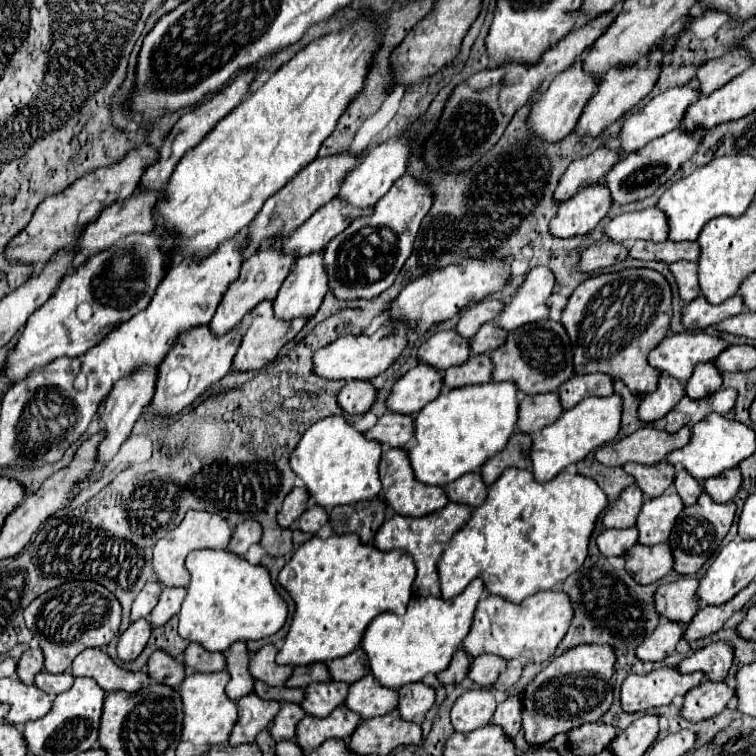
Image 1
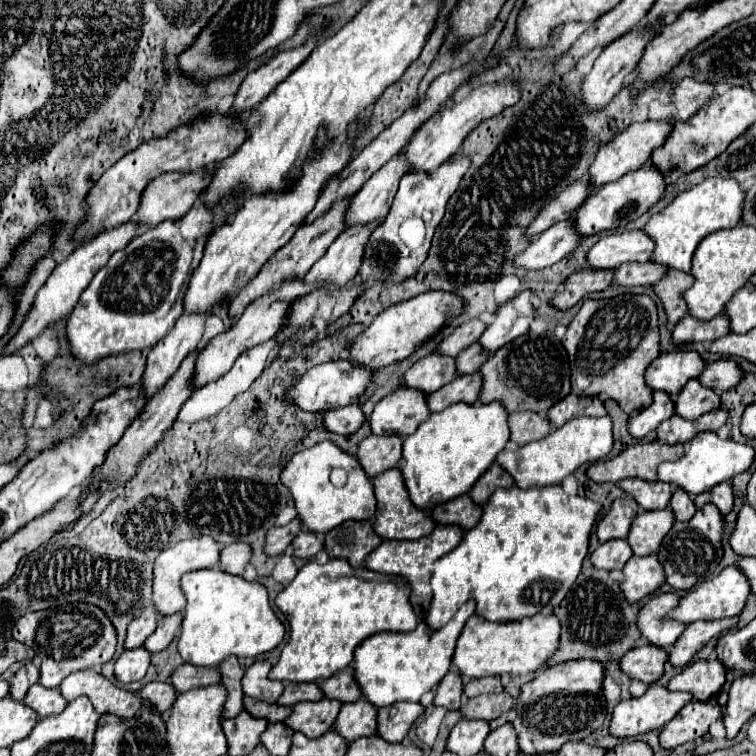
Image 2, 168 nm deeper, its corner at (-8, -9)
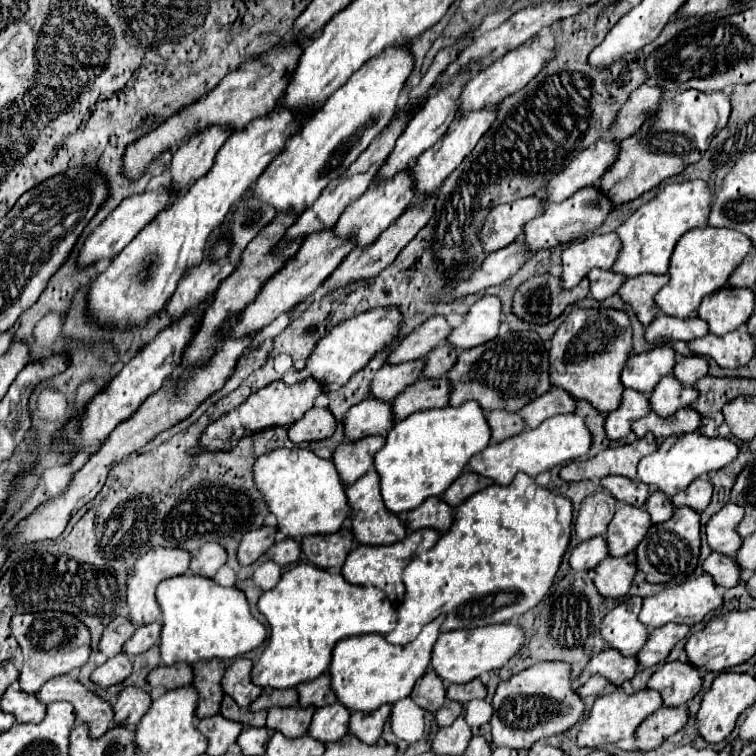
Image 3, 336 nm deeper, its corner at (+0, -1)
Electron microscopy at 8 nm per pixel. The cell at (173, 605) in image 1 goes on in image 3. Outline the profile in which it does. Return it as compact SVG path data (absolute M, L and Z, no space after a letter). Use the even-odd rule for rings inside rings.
M147 624L147 626L141 626L133 632L133 636L123 644L123 652L127 656L137 656L137 654L143 654L147 652L151 646L155 646L159 640L159 624Z

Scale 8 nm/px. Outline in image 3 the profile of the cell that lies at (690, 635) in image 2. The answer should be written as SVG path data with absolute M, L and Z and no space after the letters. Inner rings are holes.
M665 624L663 628L655 628L649 634L643 650L637 654L637 662L639 662L641 670L661 664L667 658L667 654L671 652L671 648L679 640L683 640L687 634L689 634L689 626L685 626L685 624Z

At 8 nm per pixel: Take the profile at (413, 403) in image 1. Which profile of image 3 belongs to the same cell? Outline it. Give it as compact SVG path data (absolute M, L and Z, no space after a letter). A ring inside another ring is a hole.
M367 398L355 406L351 406L343 416L343 432L345 440L355 442L371 434L387 434L393 426L393 410L391 404L379 402L375 398Z

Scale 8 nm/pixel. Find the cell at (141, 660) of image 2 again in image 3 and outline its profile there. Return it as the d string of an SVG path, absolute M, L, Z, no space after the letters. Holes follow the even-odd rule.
M117 654L115 658L109 658L103 666L95 668L91 674L91 682L97 684L99 688L109 688L113 684L121 684L133 670L131 658L127 654Z

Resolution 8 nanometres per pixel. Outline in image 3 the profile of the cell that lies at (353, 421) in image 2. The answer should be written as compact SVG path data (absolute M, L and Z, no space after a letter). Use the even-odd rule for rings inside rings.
M311 408L301 420L289 426L289 440L293 444L317 442L329 438L335 432L335 418L327 408Z

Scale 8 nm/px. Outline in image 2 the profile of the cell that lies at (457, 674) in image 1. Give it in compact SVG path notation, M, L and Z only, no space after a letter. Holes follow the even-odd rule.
M449 670L437 686L435 706L445 706L451 710L461 708L461 696L463 696L463 680L461 680L459 672Z

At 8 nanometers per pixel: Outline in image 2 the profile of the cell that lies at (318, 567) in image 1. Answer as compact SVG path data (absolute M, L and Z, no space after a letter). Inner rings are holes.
M315 558L309 560L295 580L283 588L283 592L277 594L275 604L279 610L287 616L291 624L291 638L287 646L281 652L279 662L269 672L269 678L273 680L289 680L289 682L321 682L335 672L347 668L353 662L355 648L369 638L371 634L389 630L389 632L409 632L417 626L417 616L411 608L411 602L407 600L407 582L369 582L363 578L357 578L353 574L351 564L347 560L327 560L327 564L319 564Z

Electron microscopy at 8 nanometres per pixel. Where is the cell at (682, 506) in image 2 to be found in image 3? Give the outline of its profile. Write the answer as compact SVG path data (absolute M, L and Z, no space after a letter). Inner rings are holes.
M655 490L655 492L647 498L645 508L647 508L653 524L659 524L659 522L663 522L663 520L669 520L669 516L673 514L671 500L669 500L663 492L659 492L659 490Z

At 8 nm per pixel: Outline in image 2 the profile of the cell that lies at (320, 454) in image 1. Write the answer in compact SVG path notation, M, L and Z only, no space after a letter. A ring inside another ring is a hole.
M323 440L307 450L297 452L283 468L283 484L295 498L301 522L315 534L327 534L343 520L367 520L375 514L375 490L371 488L371 478L359 464L357 456L343 452L331 440ZM333 468L343 468L347 472L347 482L343 486L331 484L329 476Z

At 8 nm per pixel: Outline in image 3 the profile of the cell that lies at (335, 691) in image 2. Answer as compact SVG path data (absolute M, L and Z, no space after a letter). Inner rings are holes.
M323 674L315 680L309 680L307 684L299 684L299 688L295 688L299 694L299 706L301 708L323 708L329 704L335 704L335 694L331 692L329 686L329 676Z

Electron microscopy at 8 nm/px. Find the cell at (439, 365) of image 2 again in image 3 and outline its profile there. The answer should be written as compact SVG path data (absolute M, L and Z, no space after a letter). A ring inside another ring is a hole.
M411 360L397 366L383 366L377 370L377 374L371 380L371 396L381 402L391 402L403 388L417 378L421 378L425 362L423 360Z

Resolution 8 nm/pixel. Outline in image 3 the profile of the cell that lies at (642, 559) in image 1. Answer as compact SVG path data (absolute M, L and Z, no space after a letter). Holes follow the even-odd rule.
M627 554L621 558L607 558L601 560L595 568L595 586L599 590L601 596L605 598L613 598L613 600L621 600L625 598L627 590L631 588L633 576L637 572L635 566L635 554Z

